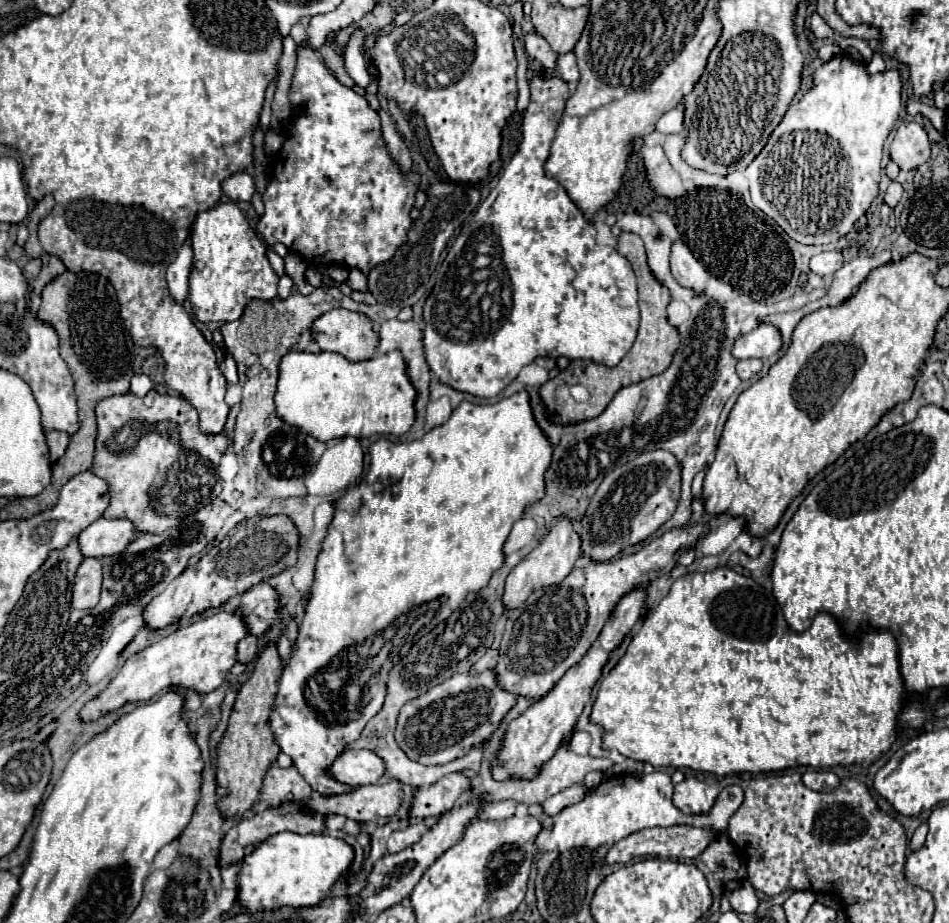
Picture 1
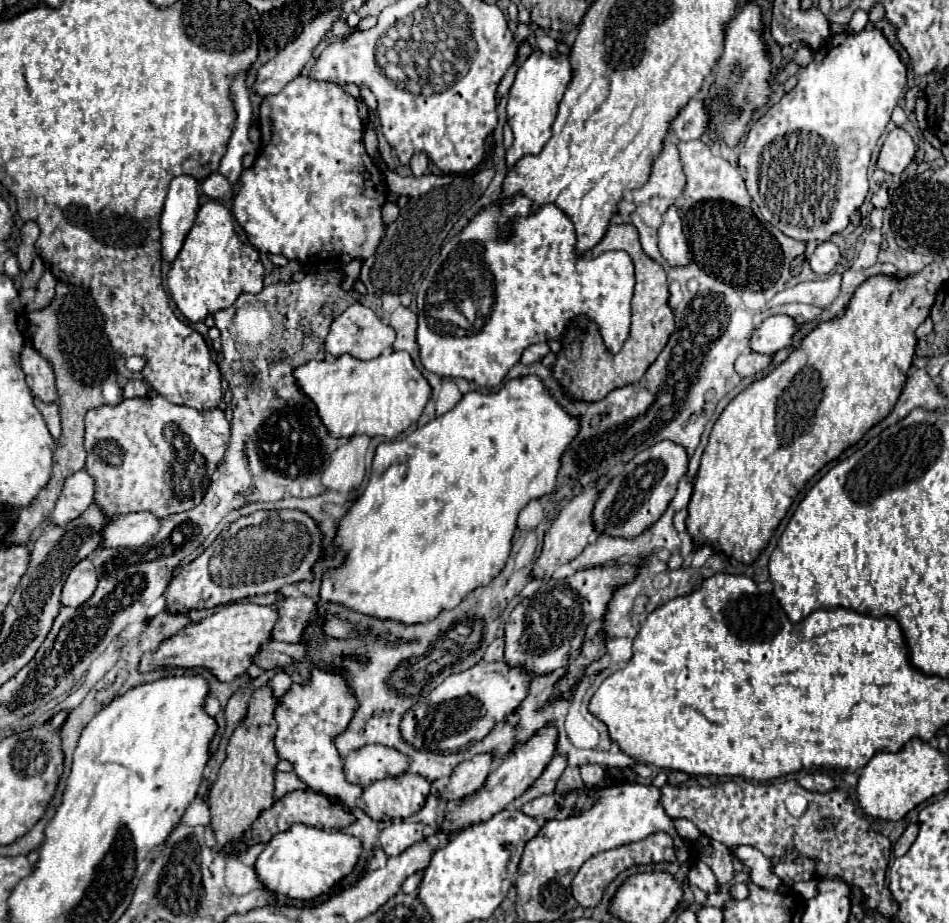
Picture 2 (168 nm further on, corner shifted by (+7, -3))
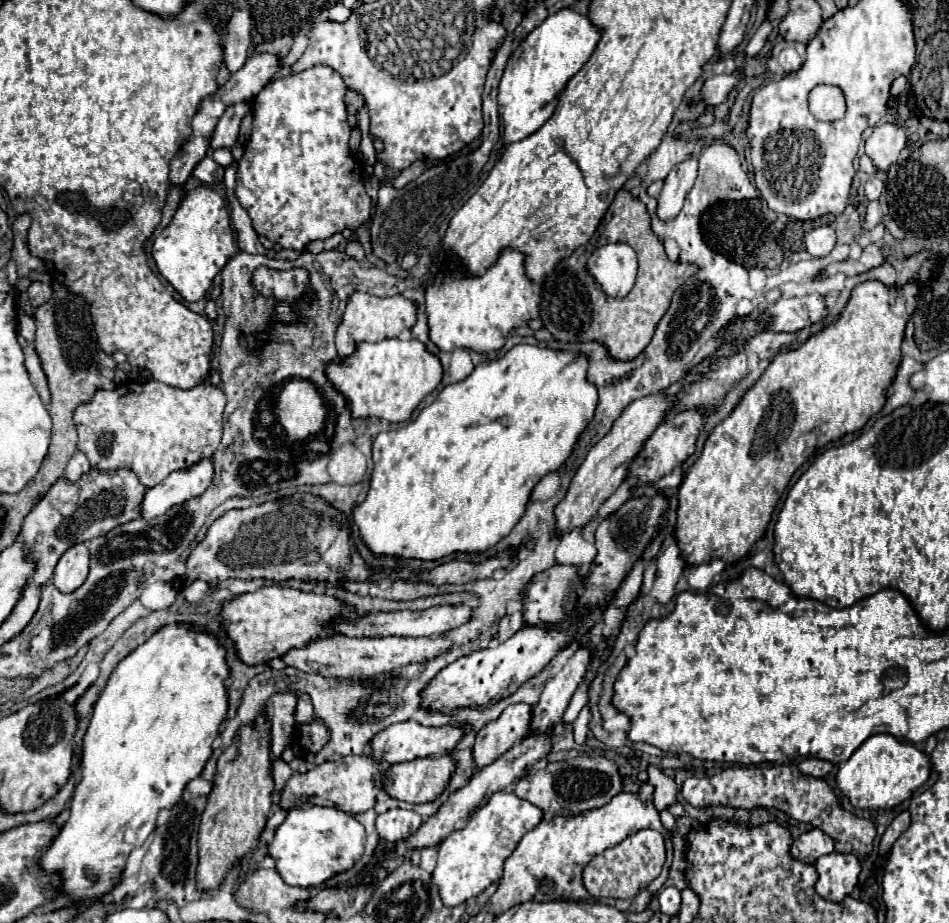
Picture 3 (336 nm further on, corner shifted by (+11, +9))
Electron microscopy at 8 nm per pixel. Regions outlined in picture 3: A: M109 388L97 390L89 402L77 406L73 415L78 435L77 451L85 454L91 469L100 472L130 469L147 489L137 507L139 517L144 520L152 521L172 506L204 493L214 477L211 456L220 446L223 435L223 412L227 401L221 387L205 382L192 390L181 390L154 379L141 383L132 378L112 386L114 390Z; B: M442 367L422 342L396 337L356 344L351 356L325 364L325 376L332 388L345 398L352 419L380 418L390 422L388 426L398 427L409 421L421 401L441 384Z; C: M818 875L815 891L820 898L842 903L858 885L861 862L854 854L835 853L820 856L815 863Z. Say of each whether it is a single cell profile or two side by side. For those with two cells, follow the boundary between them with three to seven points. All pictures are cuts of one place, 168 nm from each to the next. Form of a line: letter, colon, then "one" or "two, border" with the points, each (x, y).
A: two, border (210, 458), (205, 457), (187, 468), (172, 471), (163, 480), (147, 489)
B: one
C: one

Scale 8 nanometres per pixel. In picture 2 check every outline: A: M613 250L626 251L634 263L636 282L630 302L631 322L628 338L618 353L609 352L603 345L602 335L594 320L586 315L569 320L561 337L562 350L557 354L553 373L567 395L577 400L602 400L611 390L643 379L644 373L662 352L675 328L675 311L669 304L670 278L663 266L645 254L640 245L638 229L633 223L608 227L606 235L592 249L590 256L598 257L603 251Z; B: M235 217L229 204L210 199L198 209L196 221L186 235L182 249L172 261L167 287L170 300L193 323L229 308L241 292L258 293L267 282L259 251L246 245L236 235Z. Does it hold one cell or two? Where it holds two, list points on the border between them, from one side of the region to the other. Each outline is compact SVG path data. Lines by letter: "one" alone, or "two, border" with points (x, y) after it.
A: one
B: one

